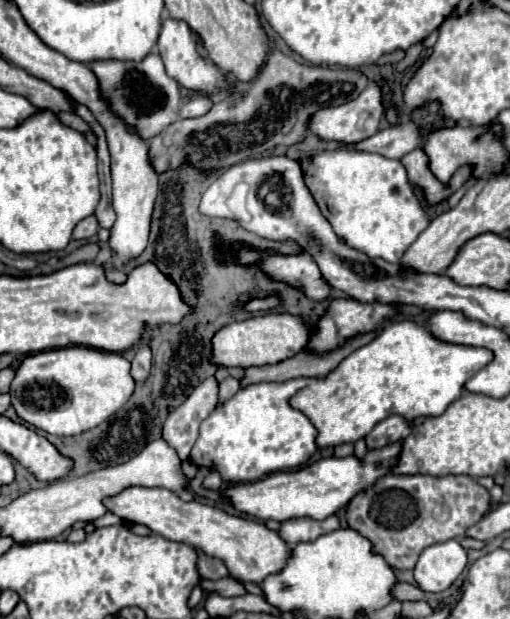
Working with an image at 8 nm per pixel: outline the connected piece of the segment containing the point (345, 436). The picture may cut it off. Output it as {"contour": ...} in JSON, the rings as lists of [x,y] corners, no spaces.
{"contour":[[[412,320],[392,322],[386,326],[374,342],[358,348],[338,370],[332,370],[324,378],[320,378],[320,396],[314,398],[314,392],[308,400],[314,402],[310,410],[306,410],[306,416],[312,420],[312,424],[318,430],[316,444],[320,448],[326,446],[340,446],[346,442],[356,442],[364,438],[378,422],[388,418],[390,414],[398,414],[406,420],[414,420],[420,416],[440,416],[448,404],[452,404],[464,390],[464,384],[482,370],[494,354],[486,348],[474,348],[474,346],[462,346],[462,344],[450,344],[444,340],[438,340],[430,334],[428,326],[416,324]]]}

